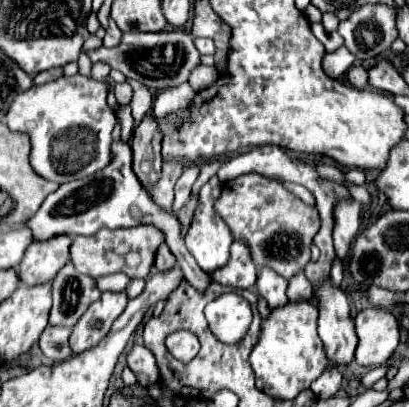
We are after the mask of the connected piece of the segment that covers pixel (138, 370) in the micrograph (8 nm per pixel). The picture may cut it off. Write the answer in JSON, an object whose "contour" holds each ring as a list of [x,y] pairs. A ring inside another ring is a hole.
{"contour":[[[132,345],[132,349],[126,355],[126,365],[132,369],[132,373],[138,377],[138,383],[142,387],[156,383],[160,377],[160,371],[156,367],[154,355],[144,345]]]}

